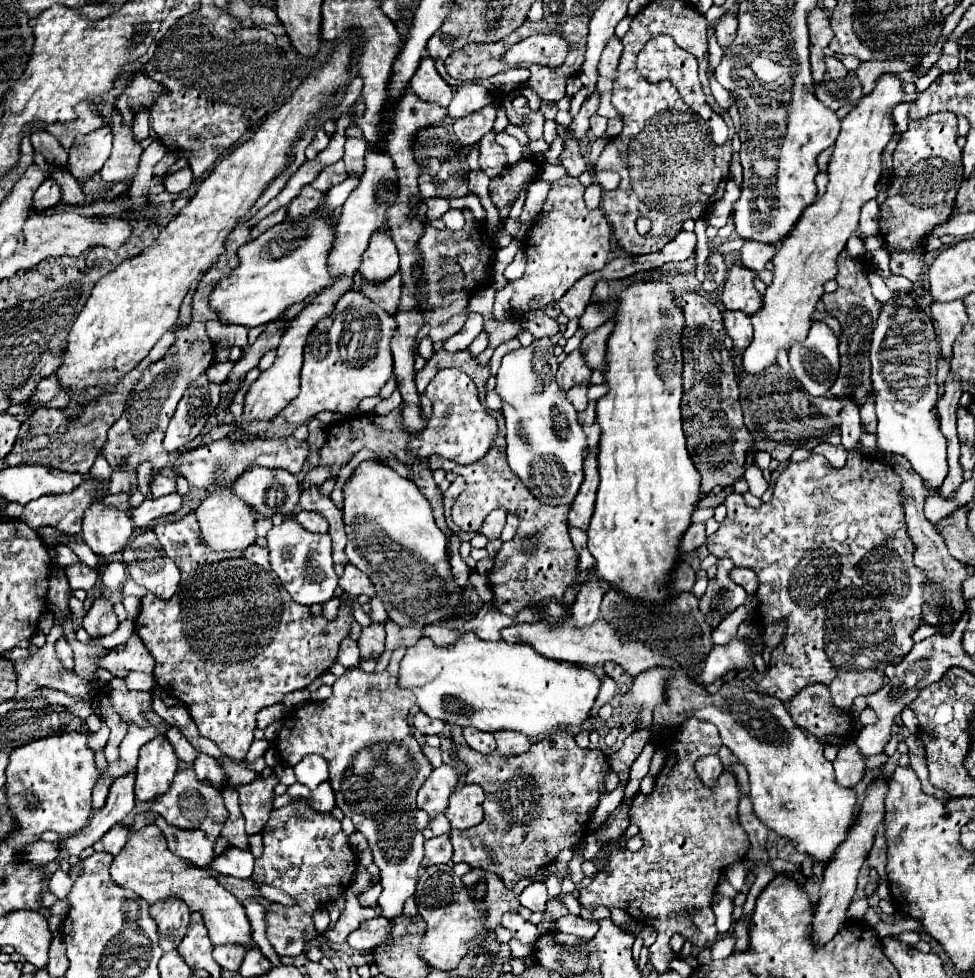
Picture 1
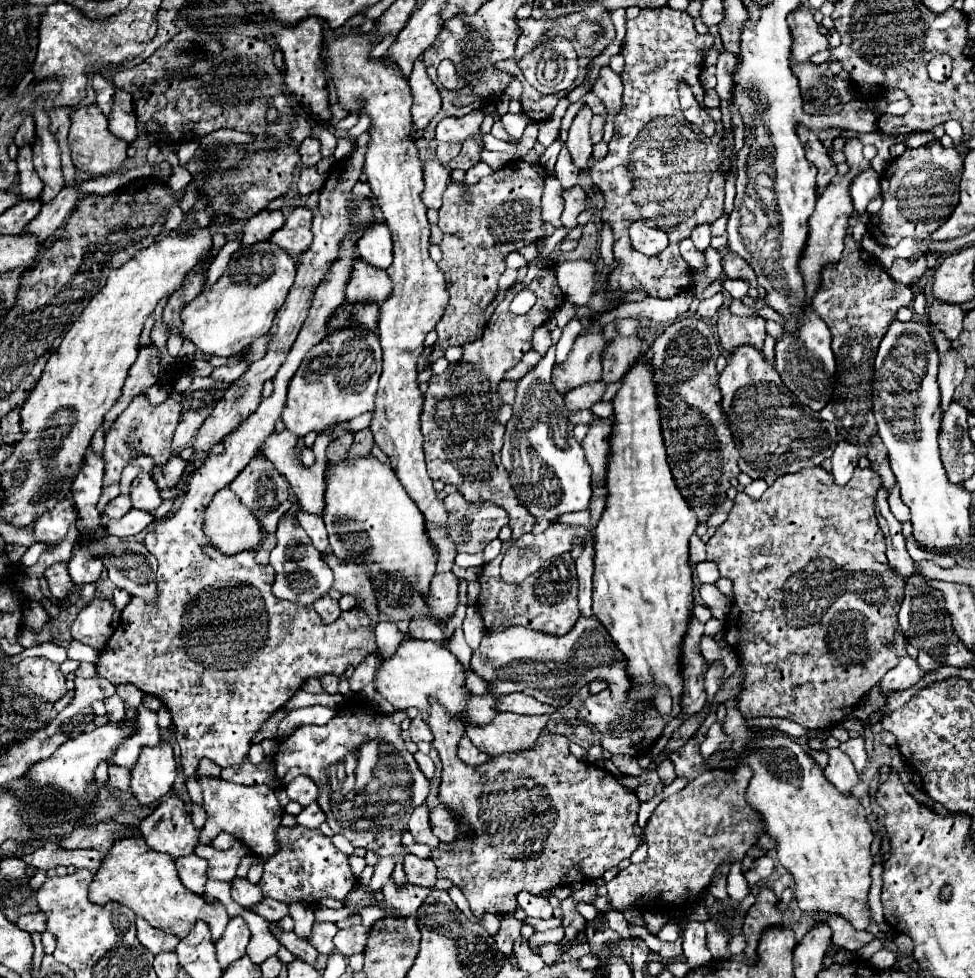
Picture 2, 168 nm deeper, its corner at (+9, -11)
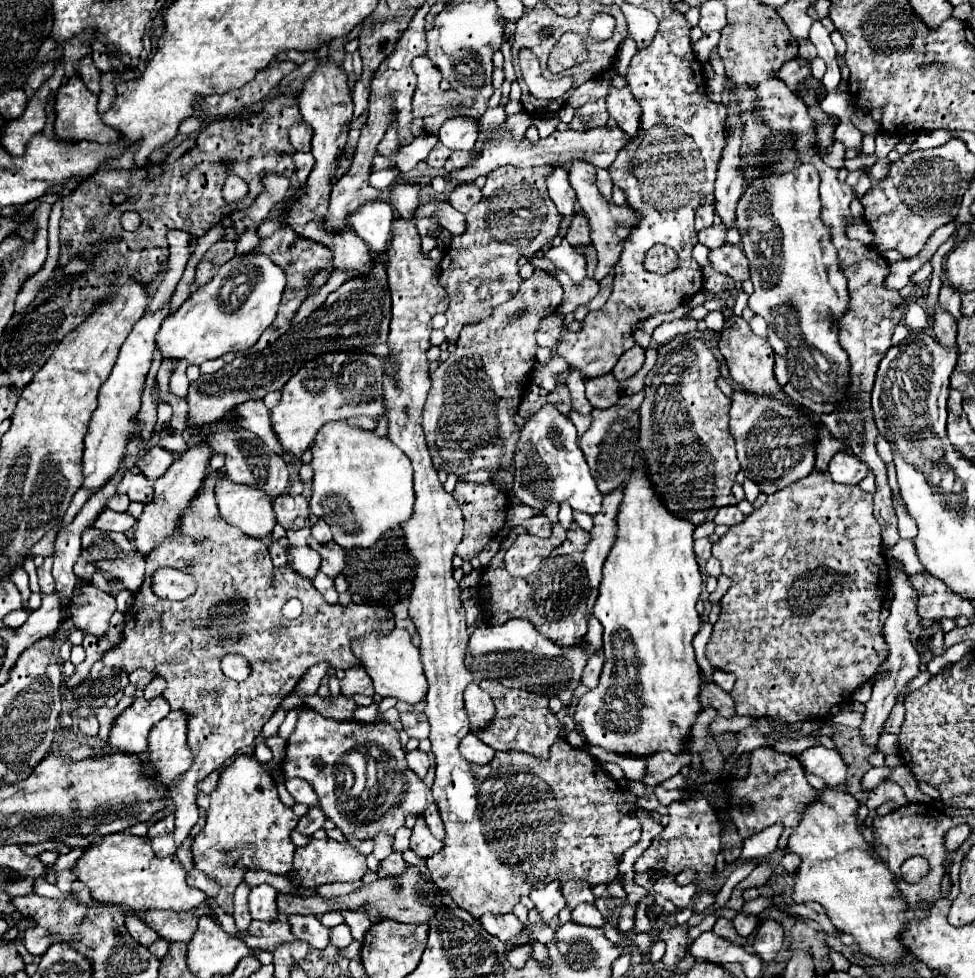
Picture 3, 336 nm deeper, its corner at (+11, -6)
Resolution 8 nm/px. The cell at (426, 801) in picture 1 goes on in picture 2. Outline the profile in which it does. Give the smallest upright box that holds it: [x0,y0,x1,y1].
[408,806,438,848]

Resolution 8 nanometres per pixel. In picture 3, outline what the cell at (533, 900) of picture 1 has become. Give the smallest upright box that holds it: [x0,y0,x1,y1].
[530,881,564,921]

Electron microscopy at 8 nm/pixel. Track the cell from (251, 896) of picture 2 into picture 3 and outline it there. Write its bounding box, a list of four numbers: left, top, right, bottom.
[248,885,278,921]

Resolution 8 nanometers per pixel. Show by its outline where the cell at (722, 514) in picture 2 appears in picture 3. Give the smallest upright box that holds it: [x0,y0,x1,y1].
[714,505,744,525]

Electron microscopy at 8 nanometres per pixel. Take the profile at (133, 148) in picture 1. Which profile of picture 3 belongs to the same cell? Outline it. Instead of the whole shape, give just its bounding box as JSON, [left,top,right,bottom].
[56,77,120,145]

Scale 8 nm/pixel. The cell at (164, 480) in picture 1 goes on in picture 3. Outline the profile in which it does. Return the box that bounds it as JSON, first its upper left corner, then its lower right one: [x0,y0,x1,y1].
[118,471,152,503]

